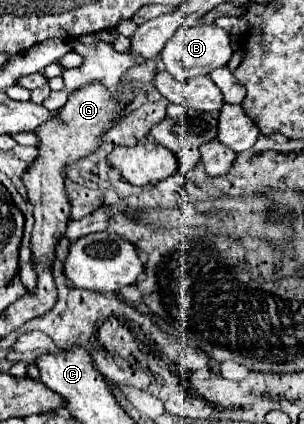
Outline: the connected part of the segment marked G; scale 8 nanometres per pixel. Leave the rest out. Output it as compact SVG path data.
M90 84L82 90L76 90L68 96L68 102L64 104L64 108L58 112L58 116L46 124L42 124L42 128L36 132L38 138L40 138L40 154L36 158L36 162L28 168L28 172L24 174L24 184L28 188L28 200L30 204L34 206L34 218L36 218L36 224L34 224L34 230L32 230L32 242L30 242L30 252L32 252L32 264L38 266L38 264L44 264L48 270L52 270L52 262L56 258L56 244L58 240L64 236L66 232L66 226L68 226L68 214L70 214L70 202L66 198L66 192L64 192L64 174L62 174L62 168L64 164L70 164L70 162L76 162L78 158L82 156L88 156L90 152L94 152L100 144L100 138L102 134L112 128L116 122L116 114L118 114L118 92L116 90L106 90L102 84Z

